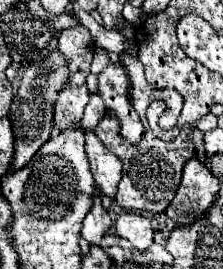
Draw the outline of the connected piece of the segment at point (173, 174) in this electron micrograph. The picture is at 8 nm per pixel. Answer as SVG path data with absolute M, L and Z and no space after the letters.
M104 115L94 131L96 131L98 139L106 145L106 149L110 149L124 163L122 181L120 181L118 193L114 197L116 203L120 207L124 207L126 211L144 211L144 213L166 211L166 207L174 199L176 189L180 185L184 163L194 157L194 145L188 141L188 129L182 129L182 133L170 143L158 139L150 129L146 129L144 139L140 143L132 145L120 137L116 117Z

